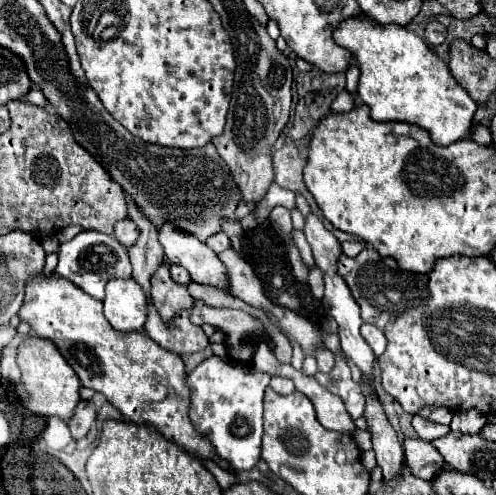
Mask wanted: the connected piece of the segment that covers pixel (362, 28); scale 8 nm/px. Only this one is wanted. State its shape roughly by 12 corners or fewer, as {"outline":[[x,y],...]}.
{"outline":[[367,16],[333,38],[359,66],[373,120],[439,146],[477,104],[423,38]]}

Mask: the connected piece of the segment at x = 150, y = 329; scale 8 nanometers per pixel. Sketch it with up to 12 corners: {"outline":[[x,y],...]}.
{"outline":[[153,304],[145,332],[165,350],[193,354],[207,336],[181,312],[163,322]]}

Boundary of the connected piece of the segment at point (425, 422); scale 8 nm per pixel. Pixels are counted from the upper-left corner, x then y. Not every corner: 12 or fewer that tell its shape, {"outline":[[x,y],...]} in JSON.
{"outline":[[413,416],[413,428],[421,440],[441,438],[449,426],[423,416]]}

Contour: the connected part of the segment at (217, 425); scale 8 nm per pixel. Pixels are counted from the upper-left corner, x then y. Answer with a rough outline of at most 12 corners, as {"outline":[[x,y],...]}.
{"outline":[[217,356],[189,376],[191,422],[237,472],[261,458],[269,374]]}

